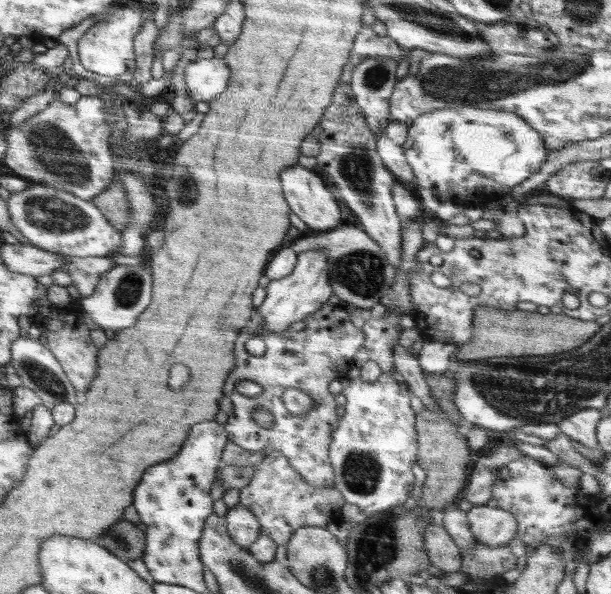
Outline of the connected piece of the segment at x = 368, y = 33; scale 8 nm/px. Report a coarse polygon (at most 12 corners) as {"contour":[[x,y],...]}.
{"contour":[[363,26],[354,39],[350,62],[388,56],[398,63],[402,48],[388,36]]}

